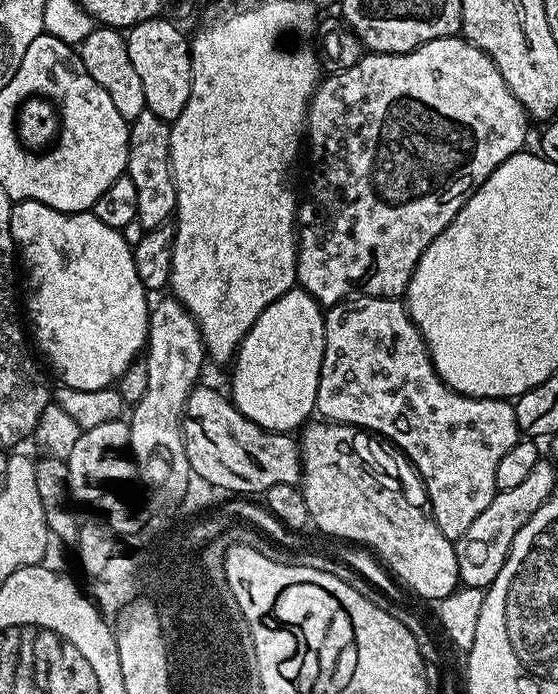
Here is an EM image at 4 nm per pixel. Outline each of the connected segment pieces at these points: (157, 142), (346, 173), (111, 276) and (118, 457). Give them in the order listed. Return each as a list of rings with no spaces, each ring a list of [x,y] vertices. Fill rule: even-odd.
[[[144,111],[130,122],[128,129],[128,166],[126,175],[130,182],[134,182],[134,190],[138,190],[138,214],[136,219],[141,229],[157,228],[160,224],[169,223],[176,210],[176,183],[172,180],[172,163],[170,162],[170,134],[169,121],[158,118],[158,114]]]
[[[463,35],[447,36],[446,38],[438,38],[434,42],[426,42],[422,46],[418,46],[412,52],[382,52],[379,54],[366,54],[358,63],[349,68],[341,68],[333,71],[333,76],[325,75],[320,83],[316,86],[316,92],[308,101],[308,123],[306,125],[306,152],[312,155],[312,196],[308,196],[299,201],[298,204],[298,247],[296,250],[296,284],[308,292],[322,306],[331,306],[339,304],[342,300],[347,300],[353,294],[359,293],[362,296],[391,296],[400,298],[408,291],[408,283],[416,269],[418,258],[422,258],[422,254],[426,250],[426,246],[430,246],[430,242],[434,242],[434,238],[438,238],[438,234],[442,234],[442,230],[446,230],[446,226],[450,226],[450,222],[454,218],[454,214],[458,214],[458,210],[462,210],[462,206],[468,201],[468,197],[472,195],[476,189],[482,186],[482,182],[486,182],[486,178],[490,178],[490,174],[494,174],[494,170],[498,166],[502,166],[502,162],[506,162],[506,158],[510,158],[514,153],[521,151],[525,147],[524,139],[528,136],[528,124],[530,125],[530,117],[524,108],[518,102],[518,98],[514,98],[514,94],[510,90],[510,86],[506,86],[506,82],[502,78],[502,74],[498,70],[498,66],[492,59],[482,50],[478,50],[469,40],[464,39]]]
[[[33,200],[13,203],[10,230],[19,255],[28,259],[26,320],[35,347],[48,355],[53,370],[60,375],[61,385],[76,391],[112,388],[148,343],[150,296],[138,278],[138,270],[134,270],[133,245],[130,240],[128,244],[124,237],[127,235],[119,228],[106,226],[106,222],[98,222],[91,211],[59,212]]]
[[[120,418],[81,431],[78,442],[67,459],[70,496],[73,501],[81,500],[84,504],[90,503],[91,500],[92,503],[99,501],[106,490],[116,486],[112,484],[134,476],[134,461],[130,455],[129,442],[130,430],[127,423]]]

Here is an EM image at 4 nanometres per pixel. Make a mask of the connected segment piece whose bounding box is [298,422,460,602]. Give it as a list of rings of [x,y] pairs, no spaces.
[[[309,423],[303,429],[304,437],[299,437],[300,471],[302,473],[302,491],[306,506],[310,510],[310,521],[317,524],[328,536],[337,536],[340,540],[353,540],[356,544],[365,544],[373,548],[384,559],[384,564],[413,592],[424,600],[439,602],[458,588],[458,558],[456,545],[447,540],[438,530],[436,521],[424,516],[408,501],[400,480],[395,476],[396,468],[388,456],[380,452],[369,452],[363,436],[365,429],[355,428],[352,424]]]

